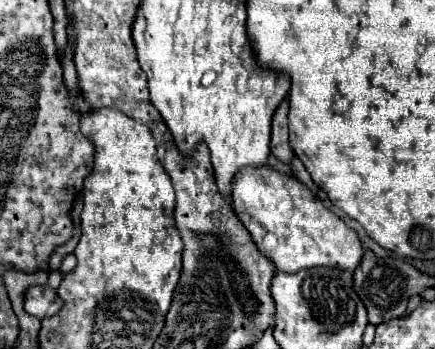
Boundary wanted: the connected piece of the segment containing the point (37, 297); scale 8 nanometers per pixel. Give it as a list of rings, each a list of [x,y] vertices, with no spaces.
[[[28,286],[24,292],[24,310],[36,318],[54,316],[62,310],[64,302],[54,288],[46,286]]]

